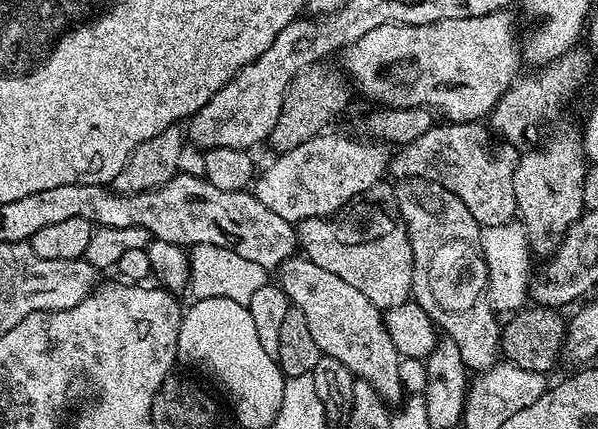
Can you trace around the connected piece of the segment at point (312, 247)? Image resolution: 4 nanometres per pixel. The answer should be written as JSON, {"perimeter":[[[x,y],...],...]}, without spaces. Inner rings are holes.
{"perimeter":[[[391,182],[370,185],[370,189],[355,195],[336,214],[303,219],[295,224],[295,228],[303,258],[354,285],[354,289],[363,293],[375,307],[397,307],[412,299],[414,253],[410,249],[404,218],[398,209],[396,188]]]}

